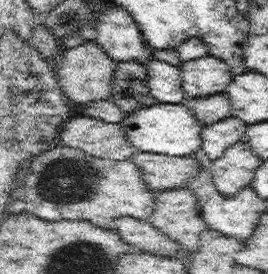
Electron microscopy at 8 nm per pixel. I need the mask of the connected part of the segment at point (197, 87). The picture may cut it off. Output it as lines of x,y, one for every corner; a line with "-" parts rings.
211,55
183,63
180,70
187,101
221,94
233,80
228,64

